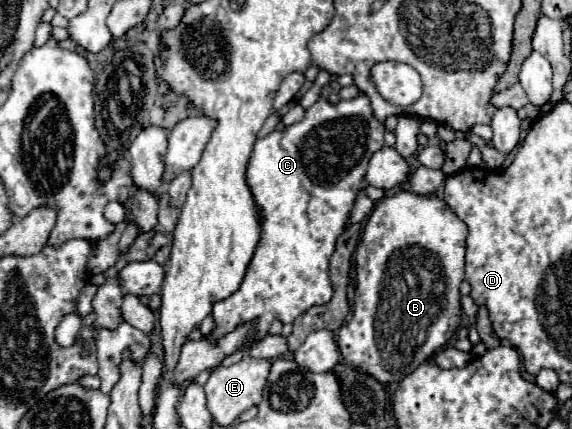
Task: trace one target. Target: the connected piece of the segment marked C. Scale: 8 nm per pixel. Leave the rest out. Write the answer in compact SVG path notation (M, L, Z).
M359 95L349 101L339 101L337 105L319 99L305 111L303 121L281 131L273 131L263 139L257 139L247 163L245 177L253 201L259 209L261 239L247 265L247 273L239 289L227 299L213 305L211 317L215 321L215 329L207 335L209 341L225 337L243 323L255 323L253 335L247 337L241 347L251 349L269 335L269 327L275 319L279 319L281 323L293 323L305 309L329 301L329 297L333 295L333 289L329 285L329 257L335 249L337 237L345 229L357 191L363 187L369 157L383 147L383 135L385 125L373 117L369 99L365 95Z

